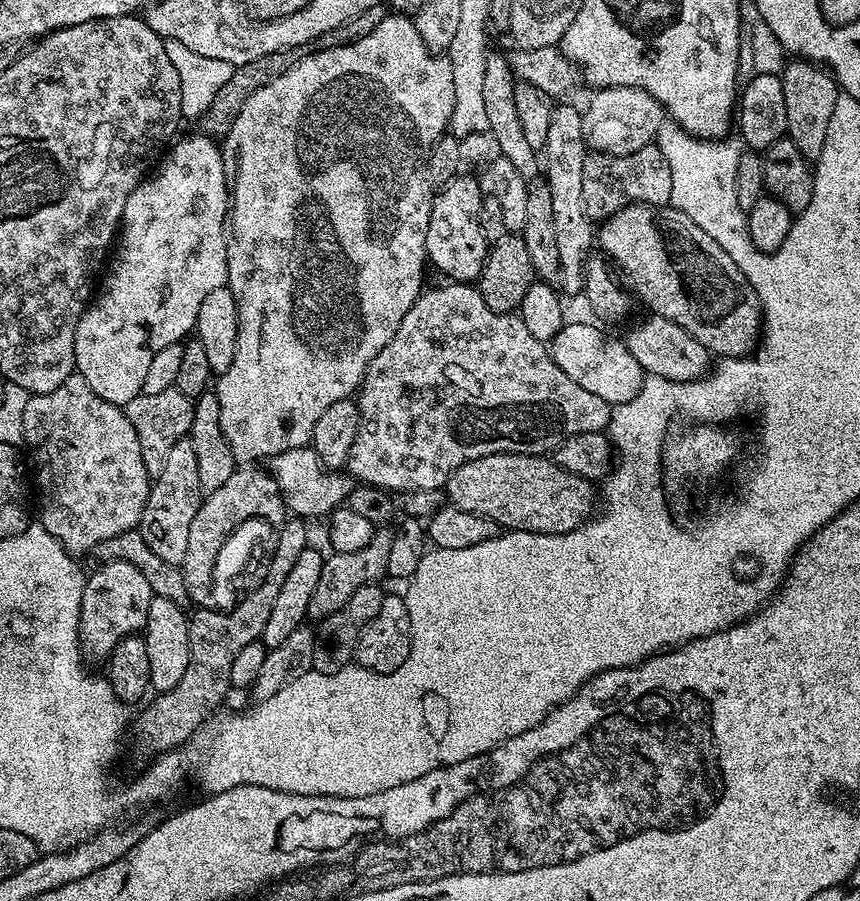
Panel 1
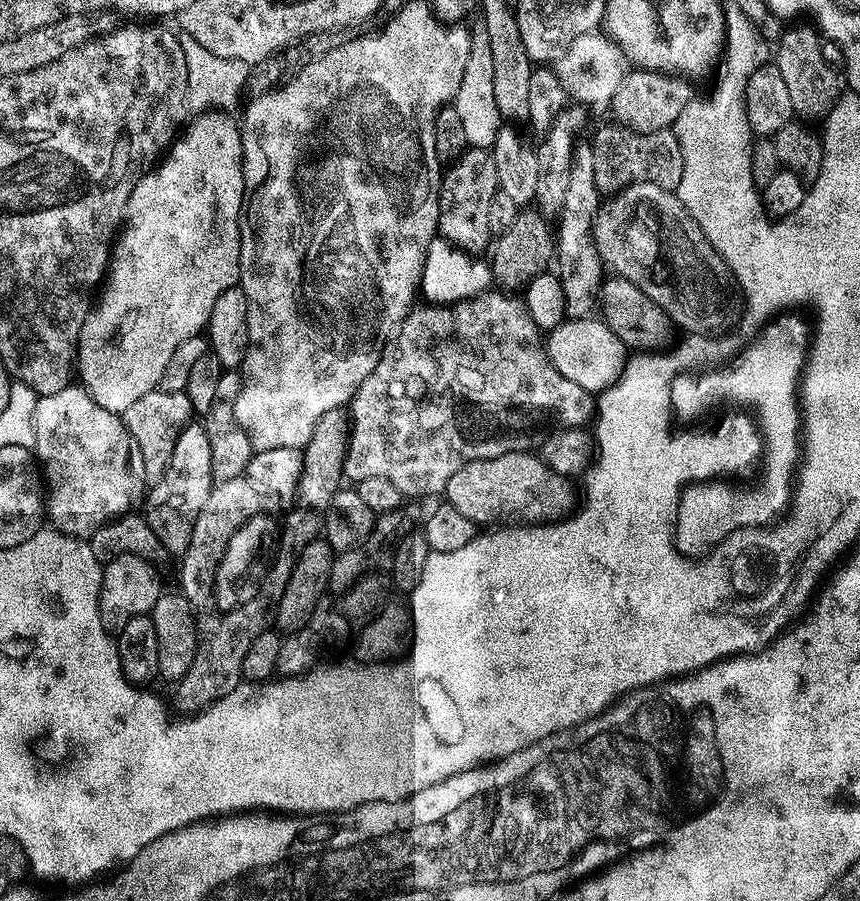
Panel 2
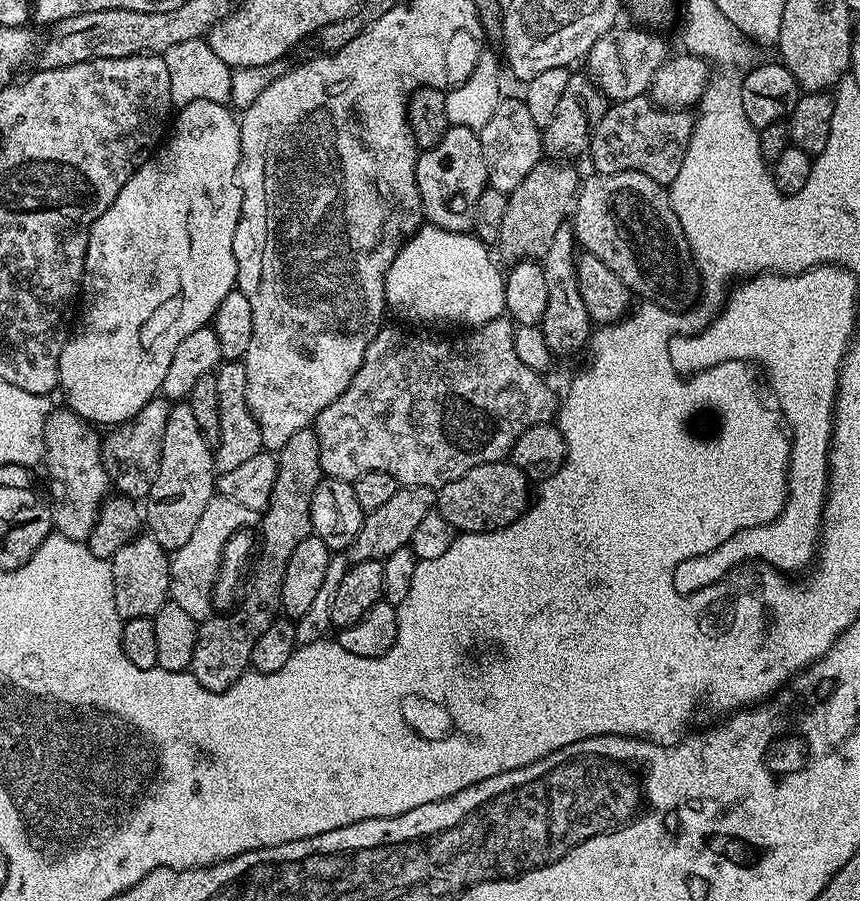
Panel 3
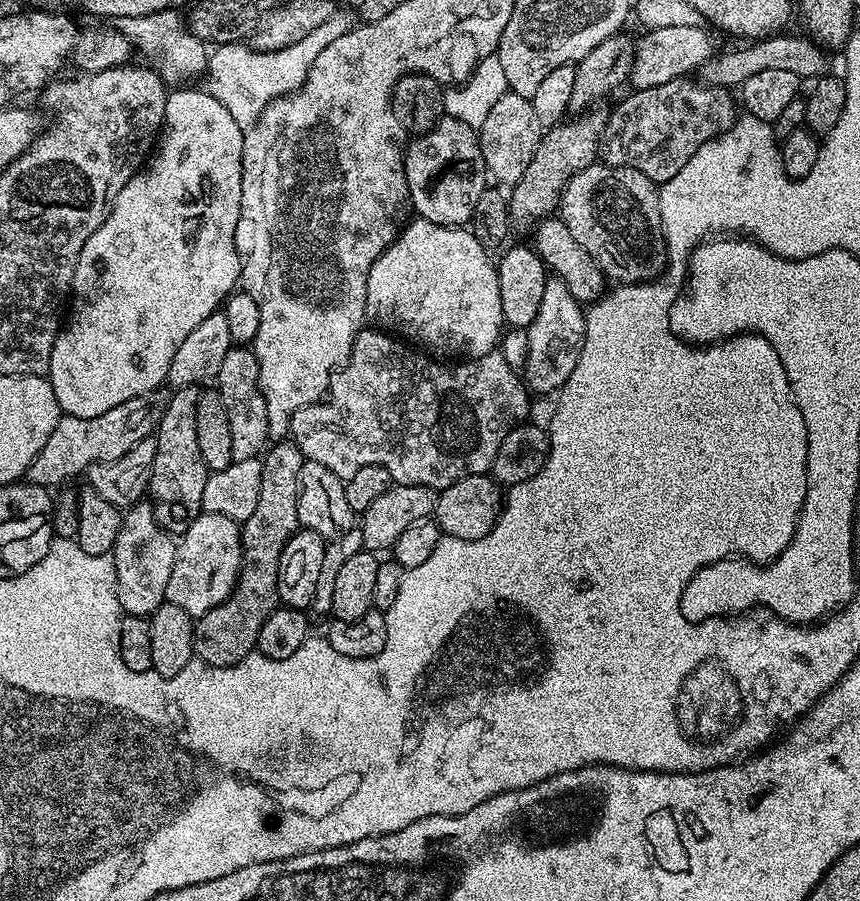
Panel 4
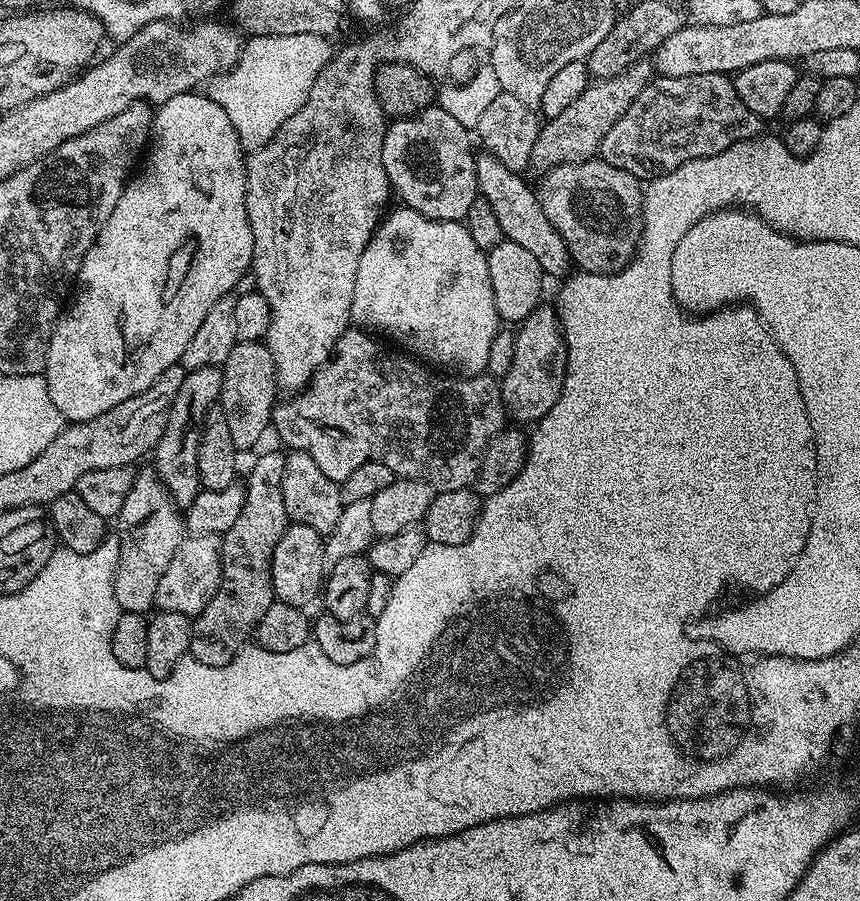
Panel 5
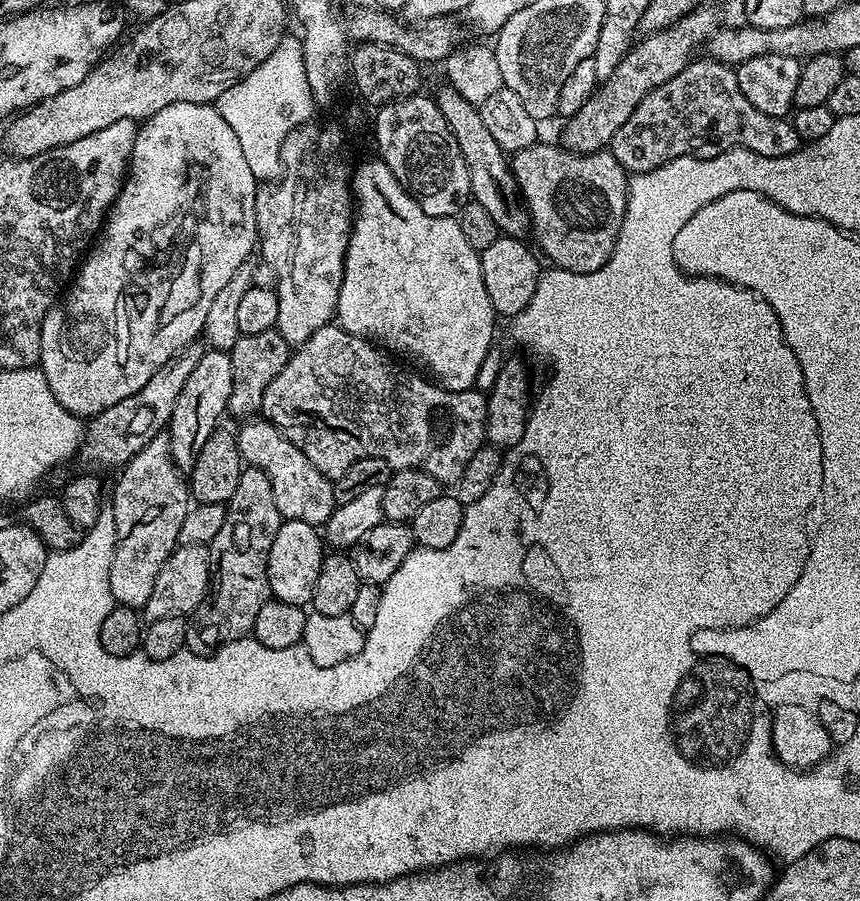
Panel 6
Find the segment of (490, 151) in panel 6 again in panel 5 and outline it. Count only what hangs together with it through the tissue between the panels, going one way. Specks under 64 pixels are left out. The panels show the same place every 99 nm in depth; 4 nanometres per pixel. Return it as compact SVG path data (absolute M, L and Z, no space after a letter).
M481 151L476 157L476 186L479 195L484 196L486 202L490 202L498 223L502 226L504 237L510 242L518 242L518 246L523 246L528 253L534 254L534 258L538 258L538 266L542 266L545 277L567 277L573 262L566 242L562 234L554 230L550 218L546 218L546 214L541 210L540 198L533 185L531 188L524 178L521 173L510 170L510 166L500 162L490 152Z

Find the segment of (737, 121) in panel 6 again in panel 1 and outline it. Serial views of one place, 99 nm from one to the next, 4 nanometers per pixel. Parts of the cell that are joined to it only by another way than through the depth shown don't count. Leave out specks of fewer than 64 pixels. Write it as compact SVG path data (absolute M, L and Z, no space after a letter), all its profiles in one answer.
M655 146L625 156L605 156L603 152L585 155L582 166L582 200L589 217L596 222L603 222L629 206L671 205L670 162L666 162L662 150Z

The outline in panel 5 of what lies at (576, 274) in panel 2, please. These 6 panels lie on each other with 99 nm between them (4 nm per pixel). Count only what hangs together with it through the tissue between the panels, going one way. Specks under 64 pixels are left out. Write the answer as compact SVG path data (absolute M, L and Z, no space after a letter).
M536 308L519 325L515 333L516 349L510 362L510 370L506 370L499 381L500 397L507 419L520 426L532 426L542 419L556 405L564 388L568 347L564 341L564 329L560 327L557 309L552 308Z

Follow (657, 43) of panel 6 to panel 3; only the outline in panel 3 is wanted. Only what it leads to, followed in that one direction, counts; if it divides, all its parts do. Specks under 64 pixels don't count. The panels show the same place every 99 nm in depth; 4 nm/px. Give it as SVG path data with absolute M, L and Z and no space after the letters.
M551 158L536 164L522 183L508 193L506 214L502 217L502 234L498 251L508 262L522 260L543 261L546 250L554 242L554 234L565 227L574 208L576 193L580 190L582 176L572 169L573 165Z

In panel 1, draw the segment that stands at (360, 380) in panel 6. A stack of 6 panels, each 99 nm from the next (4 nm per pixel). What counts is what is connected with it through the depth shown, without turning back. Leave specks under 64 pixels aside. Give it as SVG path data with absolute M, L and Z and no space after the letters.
M448 282L445 288L432 288L421 291L420 297L414 302L414 306L410 306L410 310L406 310L406 318L402 318L402 322L398 326L398 330L394 334L394 338L390 338L390 342L386 342L386 346L375 356L370 362L370 366L364 375L364 382L358 389L358 403L360 405L360 425L358 426L358 434L354 438L354 446L348 455L347 471L361 484L372 484L376 488L387 488L393 494L403 494L406 492L435 492L443 489L447 485L450 474L454 470L458 470L458 466L462 466L466 462L470 462L474 458L486 458L490 454L526 454L527 456L543 456L545 454L555 453L563 440L569 440L571 436L580 434L590 434L591 432L604 432L608 425L612 422L613 405L607 404L602 398L598 398L598 394L590 394L590 390L582 390L582 386L578 386L578 382L574 382L574 378L570 378L570 374L563 372L554 362L549 345L543 340L534 338L534 334L530 334L530 330L526 330L526 322L520 320L516 314L497 314L490 310L490 306L486 306L486 302L482 298L479 287L473 286L468 282Z

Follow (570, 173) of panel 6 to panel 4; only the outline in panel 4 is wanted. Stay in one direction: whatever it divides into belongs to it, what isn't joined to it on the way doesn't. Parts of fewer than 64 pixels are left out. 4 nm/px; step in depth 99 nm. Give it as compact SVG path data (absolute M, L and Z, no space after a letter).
M603 162L590 165L586 170L574 174L560 195L558 205L559 219L563 220L566 230L598 262L605 277L616 279L620 284L643 284L657 279L656 276L668 264L668 253L664 243L662 230L662 214L660 213L660 194L657 181L646 178L633 168L612 168Z

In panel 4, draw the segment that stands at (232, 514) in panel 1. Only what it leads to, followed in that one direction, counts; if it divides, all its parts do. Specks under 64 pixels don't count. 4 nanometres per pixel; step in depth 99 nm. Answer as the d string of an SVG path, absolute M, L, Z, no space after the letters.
M201 511L194 522L179 537L174 558L174 570L170 570L170 583L166 586L165 601L182 606L186 614L194 618L205 616L218 606L236 588L240 573L240 529L235 520L226 514Z

